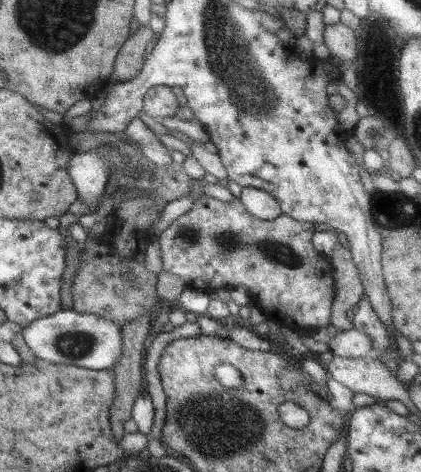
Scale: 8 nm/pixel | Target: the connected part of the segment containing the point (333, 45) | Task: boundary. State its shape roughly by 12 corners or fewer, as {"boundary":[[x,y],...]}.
{"boundary":[[339,22],[322,36],[330,57],[353,64],[354,31]]}

